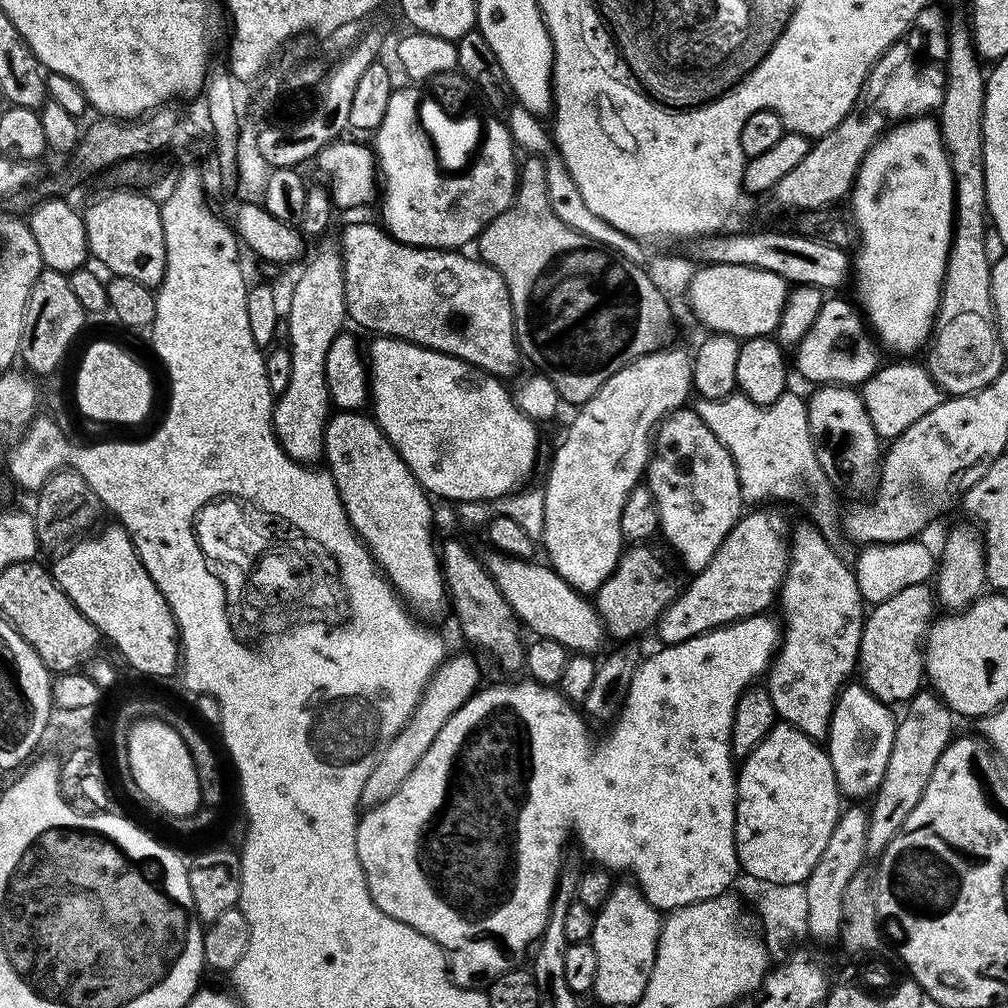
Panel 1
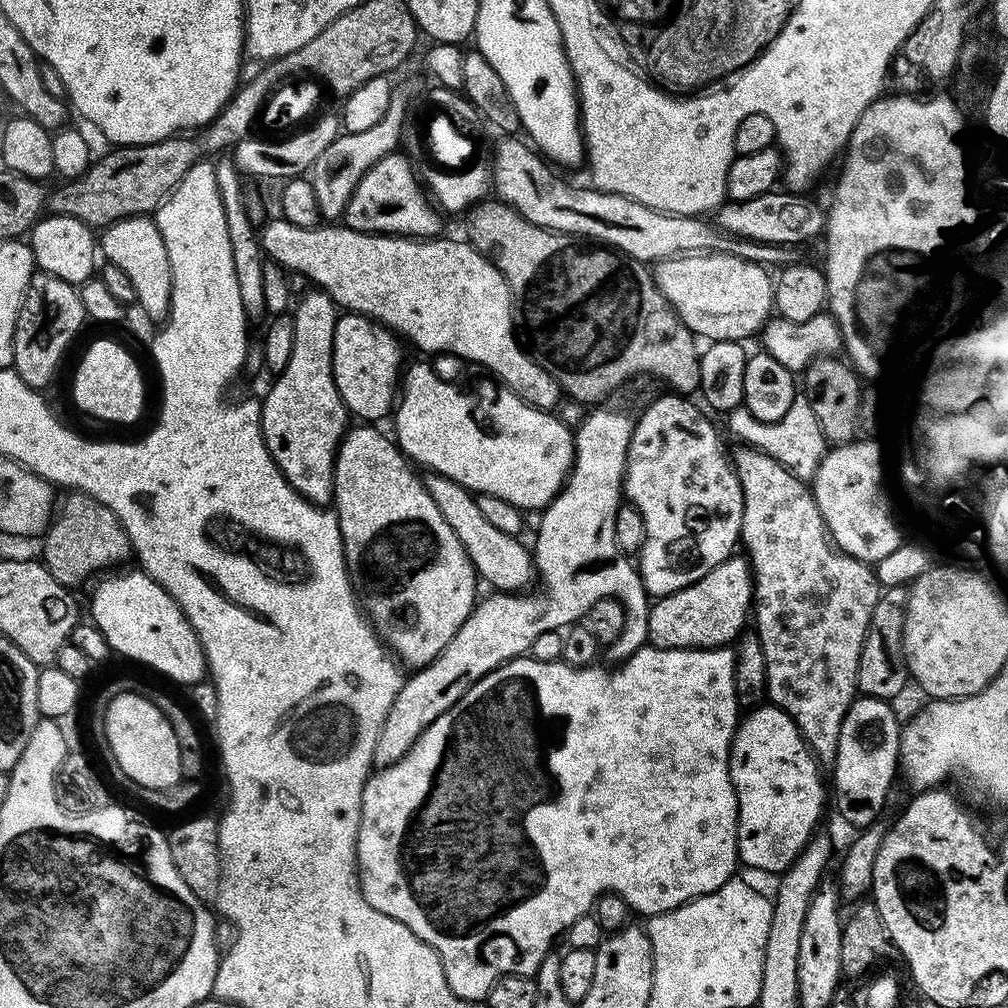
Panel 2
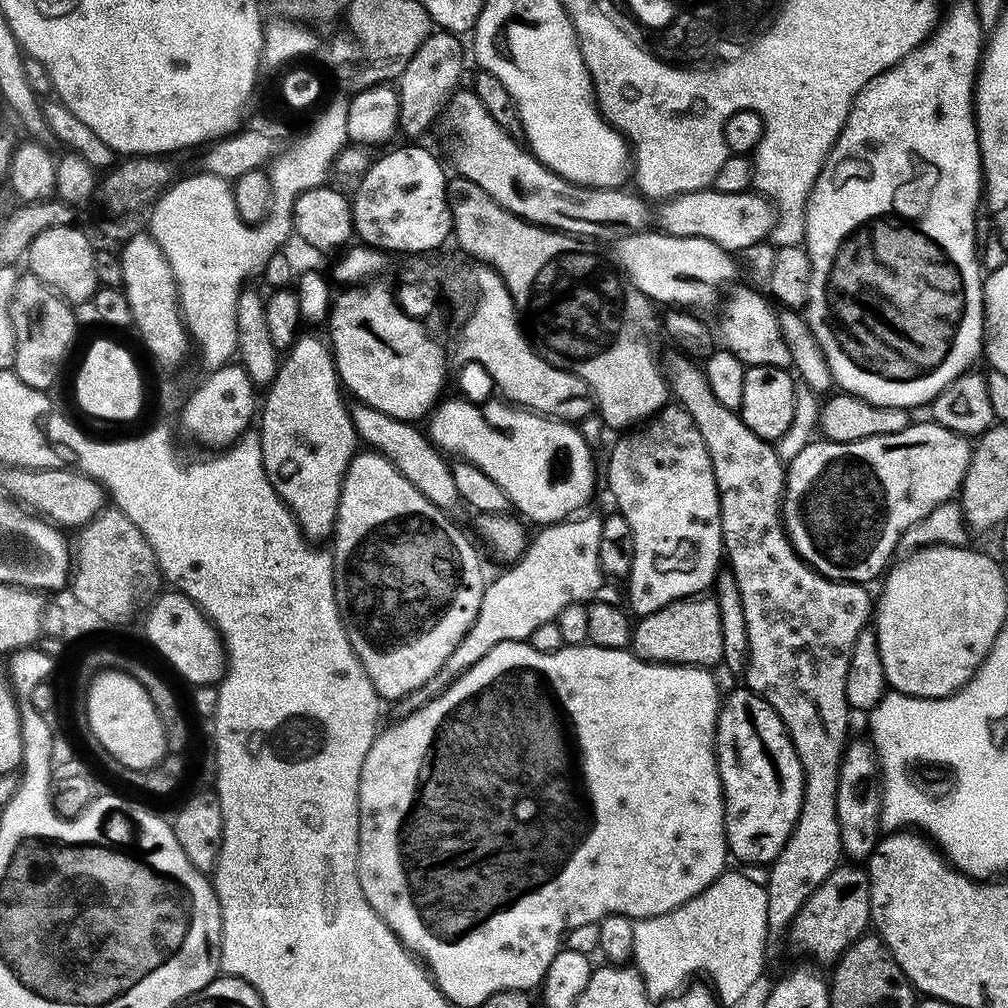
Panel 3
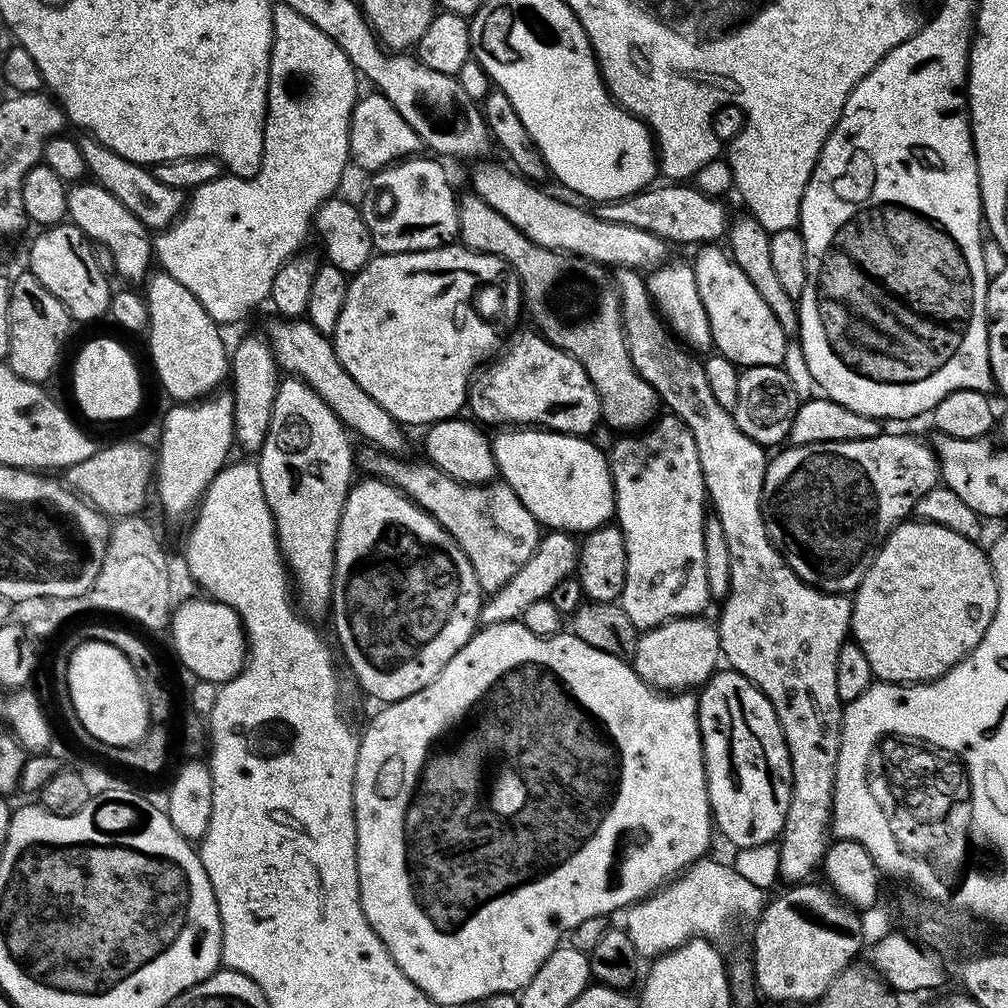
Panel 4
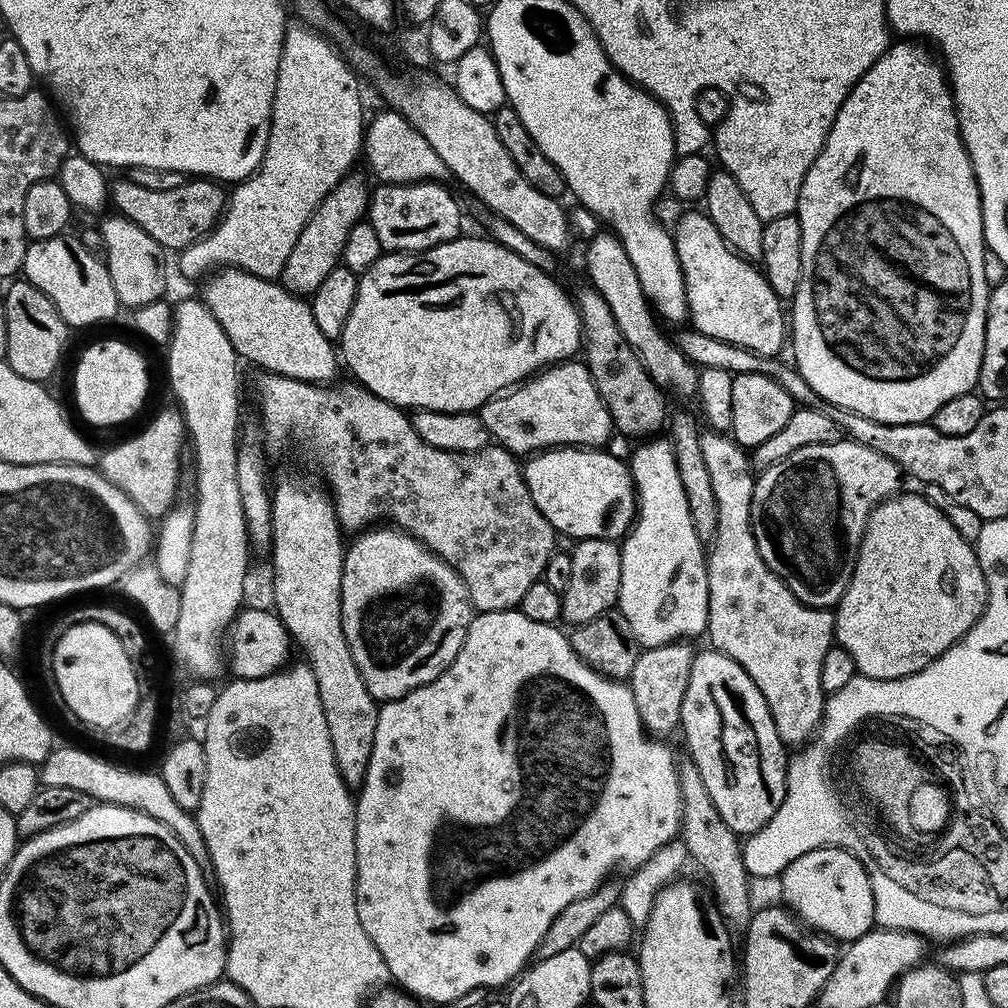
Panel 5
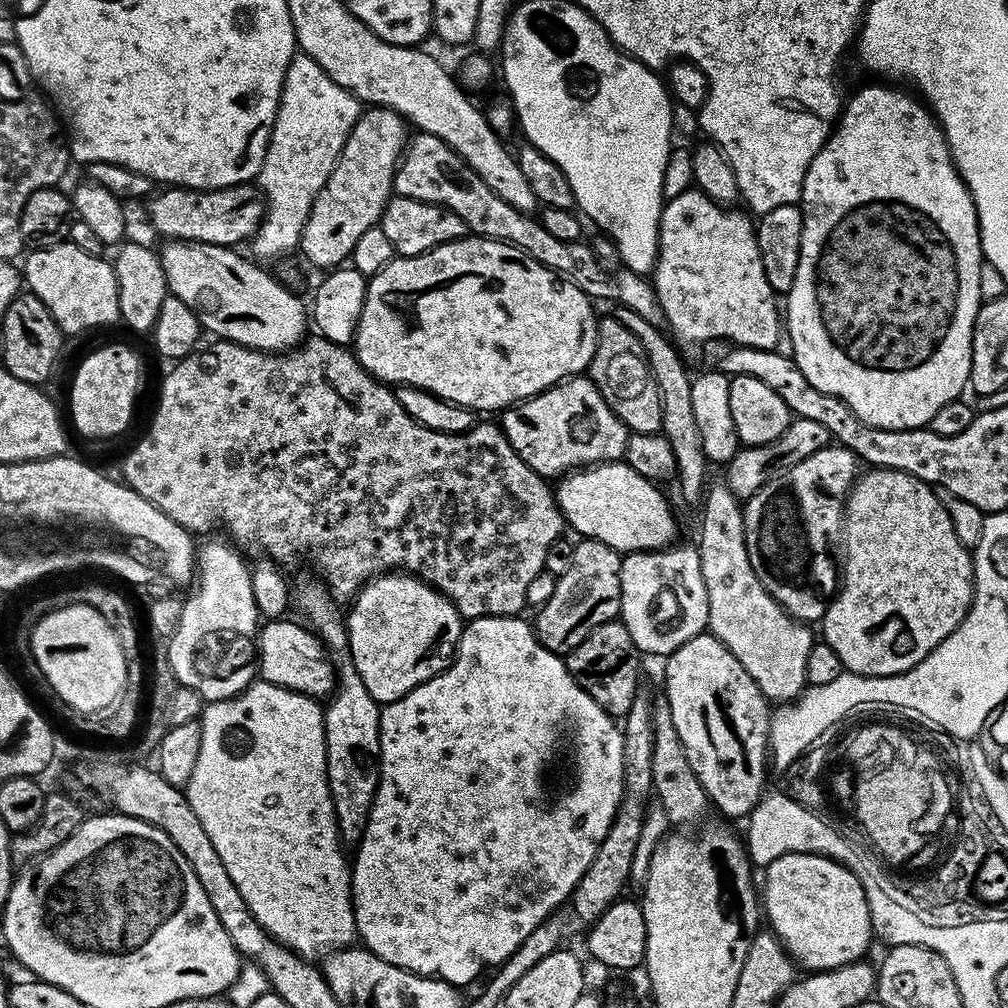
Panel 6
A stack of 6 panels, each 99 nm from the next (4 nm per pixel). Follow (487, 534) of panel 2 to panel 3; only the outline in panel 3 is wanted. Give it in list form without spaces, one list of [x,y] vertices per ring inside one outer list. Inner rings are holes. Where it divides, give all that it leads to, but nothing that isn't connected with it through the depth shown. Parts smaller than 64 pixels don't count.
[[[357,403],[351,409],[352,425],[356,428],[356,435],[364,440],[373,452],[381,452],[384,457],[434,506],[445,510],[452,510],[455,504],[461,503],[458,486],[454,486],[452,467],[445,453],[441,452],[423,431],[420,432],[415,423],[407,420],[396,420],[390,414],[382,414],[382,410],[374,410],[369,404]],[[356,407],[356,408],[355,408]]]

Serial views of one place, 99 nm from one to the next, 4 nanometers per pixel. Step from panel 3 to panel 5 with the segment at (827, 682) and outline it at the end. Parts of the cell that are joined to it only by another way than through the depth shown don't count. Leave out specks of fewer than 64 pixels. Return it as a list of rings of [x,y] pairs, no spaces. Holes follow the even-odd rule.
[[[608,230],[599,231],[585,246],[587,246],[586,270],[590,278],[589,283],[605,298],[611,314],[614,315],[619,333],[636,351],[636,358],[644,363],[644,369],[650,373],[661,389],[669,393],[677,392],[680,396],[695,397],[698,369],[685,358],[682,350],[678,350],[669,337],[668,340],[664,337],[663,330],[659,328],[661,325],[644,296],[642,282],[638,282],[638,274],[634,274],[630,256],[615,233]],[[711,430],[701,431],[702,459],[710,470],[710,482],[714,486],[714,499],[718,502],[718,530],[706,552],[708,566],[708,630],[711,647],[726,654],[750,674],[754,686],[762,690],[766,706],[774,718],[780,740],[786,746],[804,746],[815,737],[824,718],[826,693],[822,690],[822,661],[826,650],[834,647],[836,617],[826,608],[808,608],[762,562],[754,534],[750,526],[750,502],[754,494],[756,476],[749,453],[741,448],[731,435]]]

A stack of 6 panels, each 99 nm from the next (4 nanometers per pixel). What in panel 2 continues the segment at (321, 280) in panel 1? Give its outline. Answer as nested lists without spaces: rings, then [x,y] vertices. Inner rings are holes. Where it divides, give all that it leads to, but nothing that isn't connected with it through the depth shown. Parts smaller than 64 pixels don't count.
[[[322,290],[304,292],[300,305],[292,316],[294,326],[294,350],[290,350],[290,362],[286,370],[275,377],[272,389],[262,396],[260,405],[260,425],[268,453],[286,478],[289,486],[300,493],[310,504],[328,506],[333,503],[334,474],[336,473],[336,450],[340,447],[340,437],[350,424],[350,413],[338,394],[338,386],[332,373],[332,347],[334,346],[334,326],[338,319],[338,309]]]

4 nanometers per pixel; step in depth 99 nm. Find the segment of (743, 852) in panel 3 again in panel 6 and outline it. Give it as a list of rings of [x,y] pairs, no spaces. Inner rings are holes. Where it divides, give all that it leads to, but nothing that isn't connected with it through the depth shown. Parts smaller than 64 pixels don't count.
[[[701,634],[690,638],[690,642],[686,642],[682,646],[678,646],[678,650],[674,650],[672,655],[667,657],[664,668],[664,692],[666,703],[670,714],[674,718],[674,730],[678,730],[678,738],[682,738],[682,746],[686,750],[686,758],[690,758],[690,767],[694,769],[694,774],[698,774],[698,782],[702,782],[704,793],[707,794],[709,801],[724,816],[741,816],[747,818],[751,816],[757,804],[764,799],[766,795],[766,787],[764,783],[768,780],[768,764],[770,768],[770,704],[764,699],[762,690],[754,682],[754,678],[750,678],[750,674],[746,674],[746,670],[742,670],[742,662],[738,662],[738,658],[734,658],[734,654],[730,654],[730,650],[726,650],[726,646],[717,640],[711,634]]]

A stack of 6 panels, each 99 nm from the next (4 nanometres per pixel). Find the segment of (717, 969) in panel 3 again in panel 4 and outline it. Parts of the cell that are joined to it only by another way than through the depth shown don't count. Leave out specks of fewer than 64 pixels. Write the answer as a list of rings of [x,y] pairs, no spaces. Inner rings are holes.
[[[711,856],[696,859],[688,868],[685,868],[678,877],[657,889],[652,895],[641,901],[636,901],[625,909],[622,926],[630,935],[634,948],[642,958],[655,958],[666,952],[676,949],[688,940],[697,938],[719,940],[728,930],[732,920],[740,917],[754,920],[759,916],[764,905],[764,892],[752,882],[738,874],[733,865],[722,864]]]

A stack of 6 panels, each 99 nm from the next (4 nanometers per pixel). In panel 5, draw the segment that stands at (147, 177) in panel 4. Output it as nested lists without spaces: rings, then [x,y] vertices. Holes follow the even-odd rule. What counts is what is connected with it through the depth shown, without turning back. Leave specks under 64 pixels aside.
[[[121,178],[110,184],[110,204],[119,215],[141,227],[164,250],[183,250],[208,235],[223,216],[226,192],[217,181],[207,178],[188,178],[174,190],[148,190],[137,183]]]

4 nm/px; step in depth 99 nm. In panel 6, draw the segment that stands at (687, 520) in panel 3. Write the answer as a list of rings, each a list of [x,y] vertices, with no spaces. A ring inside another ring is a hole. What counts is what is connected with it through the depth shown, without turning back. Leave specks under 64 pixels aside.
[[[684,544],[681,548],[669,546],[654,552],[629,552],[620,562],[620,615],[630,638],[634,638],[637,652],[667,658],[678,646],[690,642],[708,628],[708,595],[706,582],[702,582],[700,553]]]

